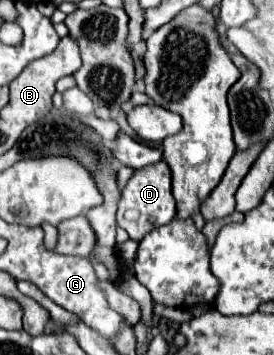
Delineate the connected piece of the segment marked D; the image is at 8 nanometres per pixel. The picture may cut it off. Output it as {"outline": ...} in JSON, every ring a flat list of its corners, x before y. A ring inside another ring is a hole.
{"outline":[[161,160,157,164,135,170,135,174,129,178,127,186,121,192,117,224,129,234,131,240,139,242,147,232,163,224,169,224,173,218,175,218,175,198,171,194,171,170,167,162]]}

